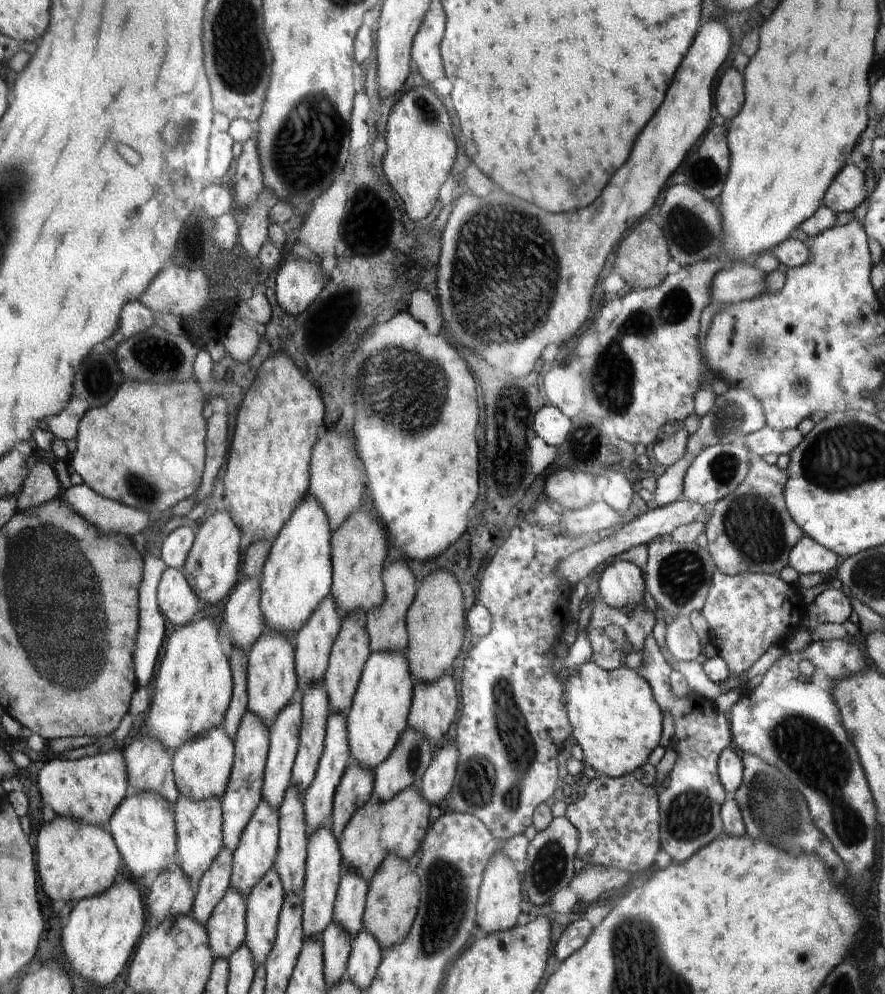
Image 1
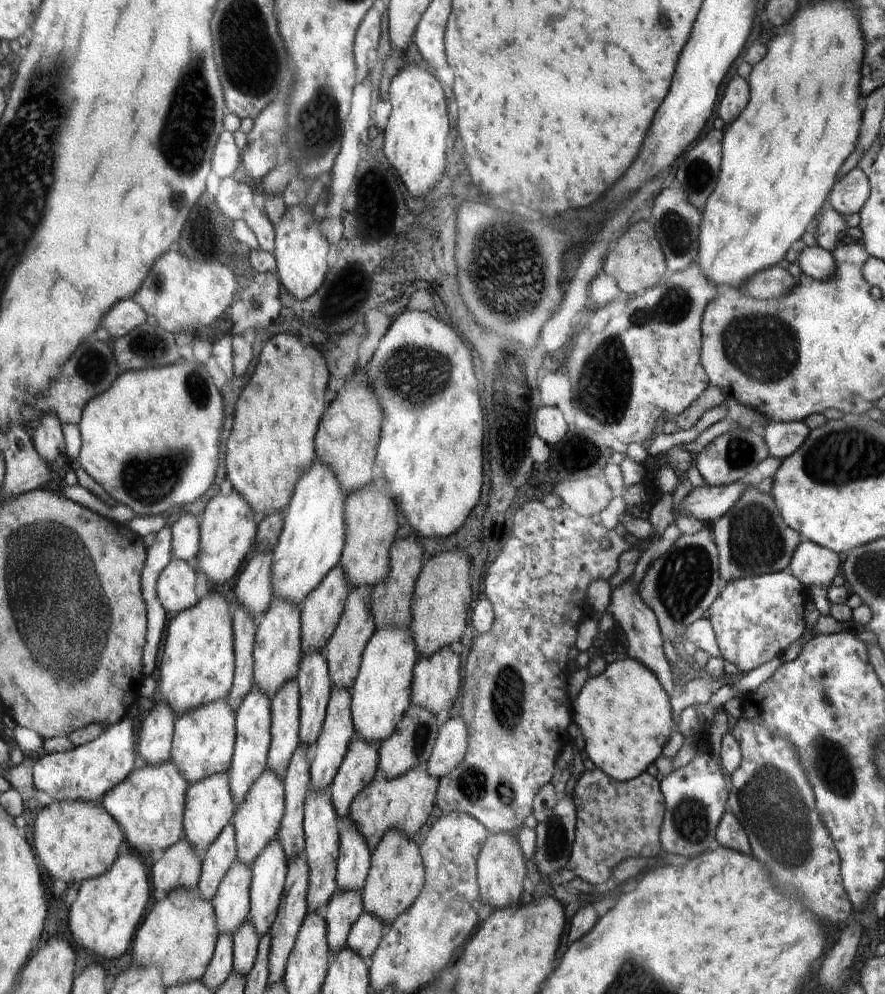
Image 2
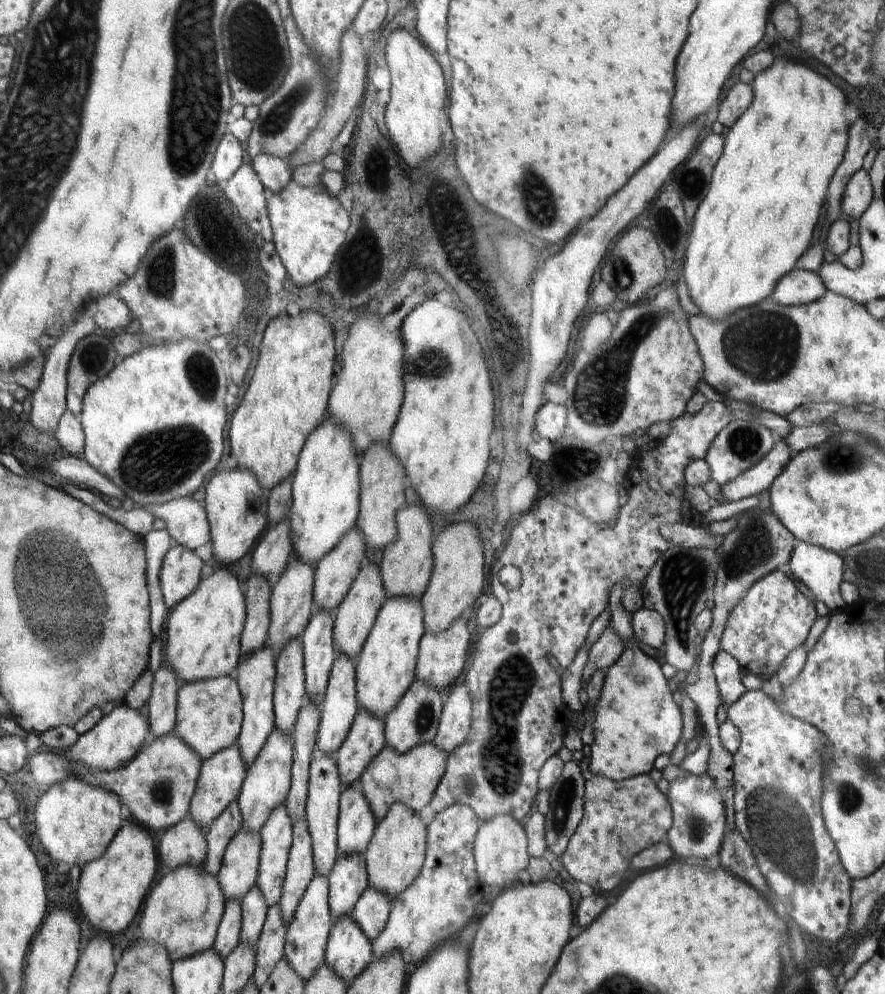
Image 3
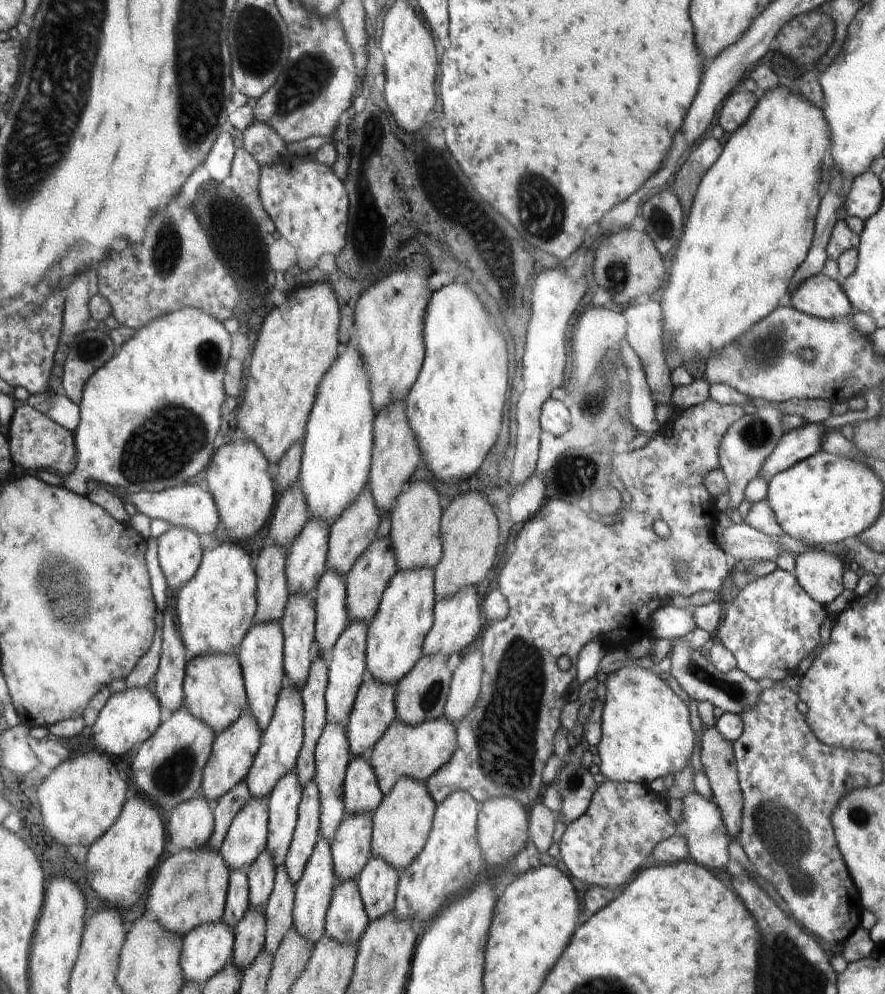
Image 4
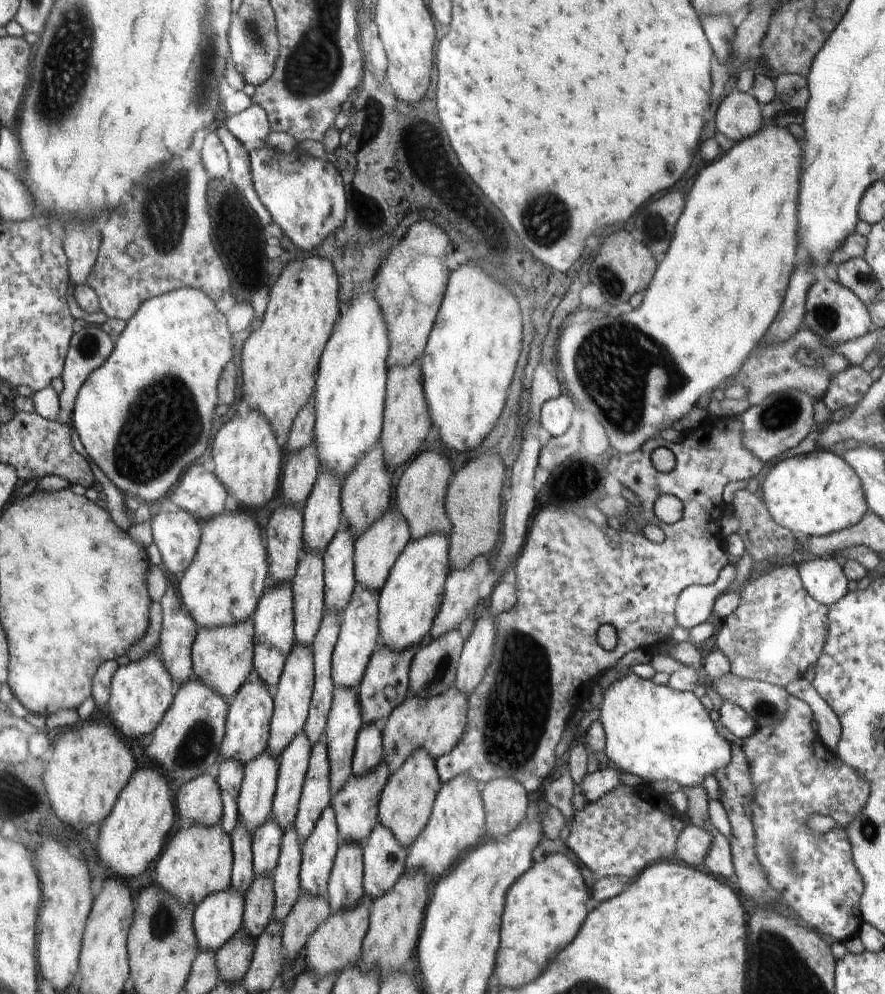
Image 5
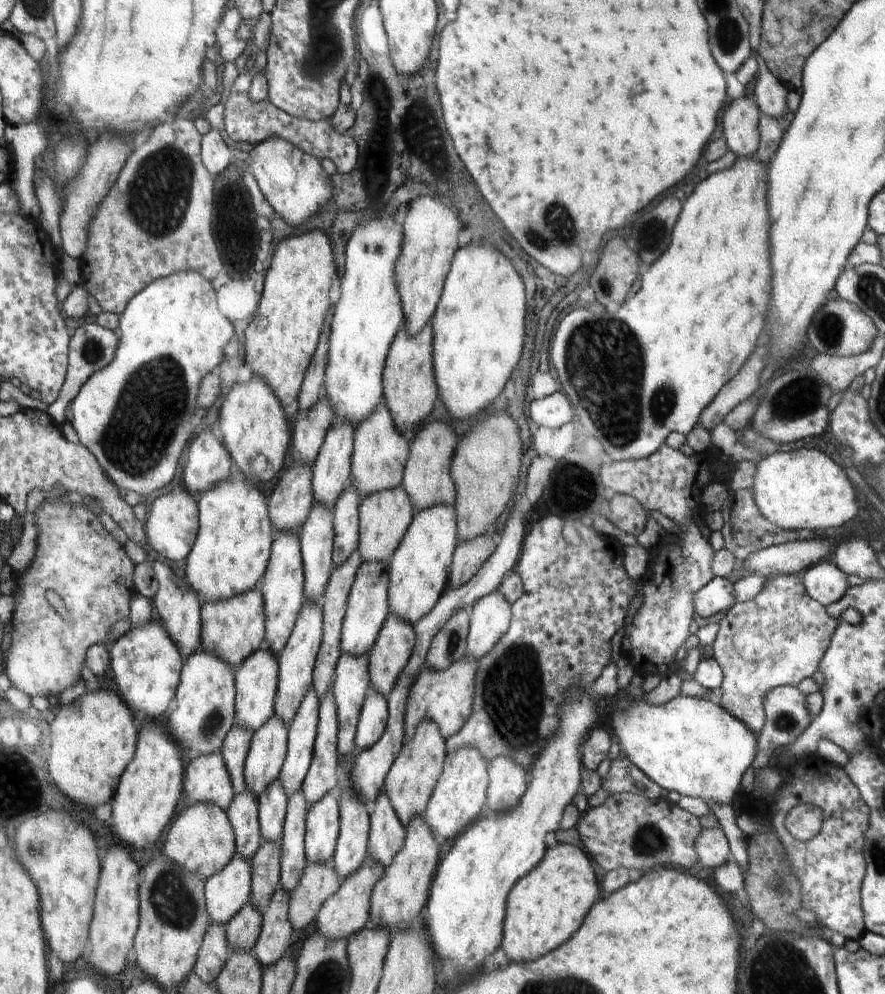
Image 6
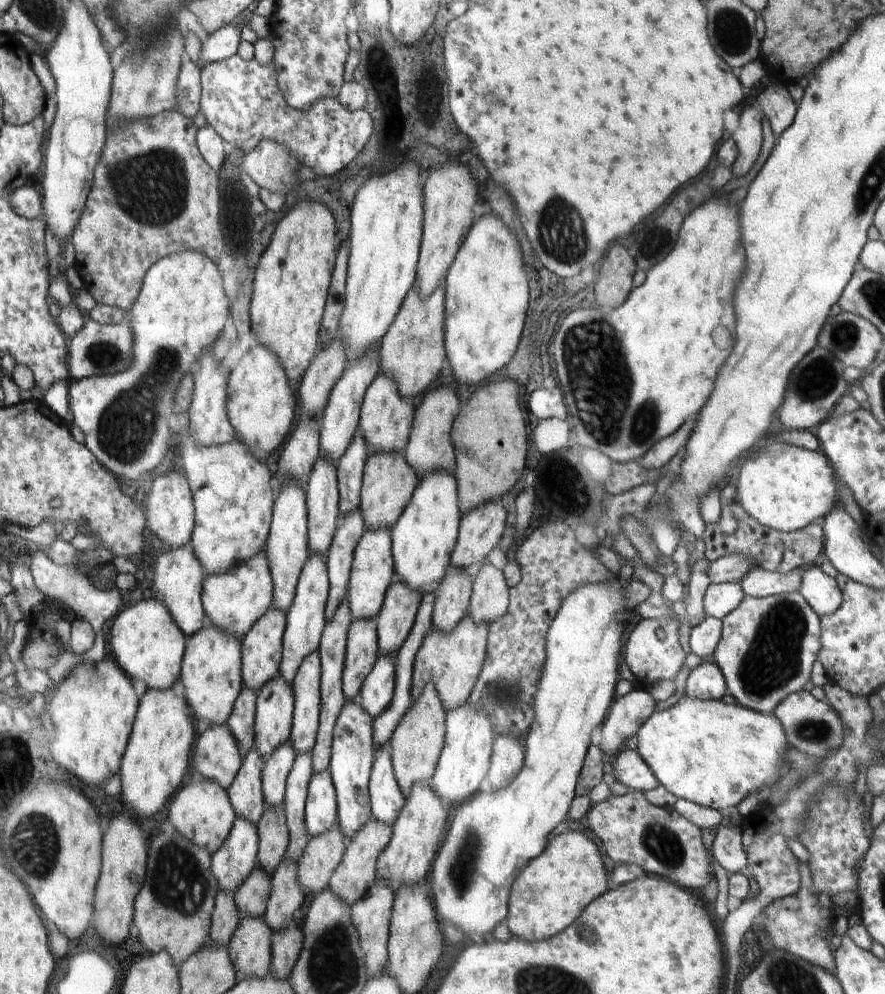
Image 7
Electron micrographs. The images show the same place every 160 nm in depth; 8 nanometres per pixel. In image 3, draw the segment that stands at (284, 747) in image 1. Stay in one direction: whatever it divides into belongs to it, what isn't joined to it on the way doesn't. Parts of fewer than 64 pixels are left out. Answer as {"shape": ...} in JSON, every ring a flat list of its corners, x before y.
{"shape":[[301,640,292,641,275,660,275,728,291,736,306,698]]}

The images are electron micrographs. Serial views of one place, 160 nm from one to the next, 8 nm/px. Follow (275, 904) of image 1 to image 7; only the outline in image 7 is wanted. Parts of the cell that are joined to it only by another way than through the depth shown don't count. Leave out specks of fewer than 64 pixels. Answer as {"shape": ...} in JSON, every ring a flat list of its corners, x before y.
{"shape":[[316,652,304,660,291,686,295,695,291,740,296,755,310,752,316,744,322,706,320,679,321,660]]}

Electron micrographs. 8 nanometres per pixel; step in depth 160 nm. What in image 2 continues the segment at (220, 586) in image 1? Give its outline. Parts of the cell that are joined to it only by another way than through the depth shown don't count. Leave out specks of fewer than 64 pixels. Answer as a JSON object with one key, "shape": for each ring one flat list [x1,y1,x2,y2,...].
{"shape":[[236,491,228,496,218,493,205,506,201,513,200,544,197,558,197,568,204,574,208,582,214,586,222,586,232,580,240,568,244,558,255,540,256,524,251,506]]}

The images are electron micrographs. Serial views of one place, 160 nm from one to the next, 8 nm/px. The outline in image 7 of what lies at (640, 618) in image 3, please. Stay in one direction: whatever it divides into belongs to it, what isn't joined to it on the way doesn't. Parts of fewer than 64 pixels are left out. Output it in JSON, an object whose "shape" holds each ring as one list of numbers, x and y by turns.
{"shape":[[739,582,710,583,703,598,705,613,708,617,722,620,727,614,737,609,744,597]]}

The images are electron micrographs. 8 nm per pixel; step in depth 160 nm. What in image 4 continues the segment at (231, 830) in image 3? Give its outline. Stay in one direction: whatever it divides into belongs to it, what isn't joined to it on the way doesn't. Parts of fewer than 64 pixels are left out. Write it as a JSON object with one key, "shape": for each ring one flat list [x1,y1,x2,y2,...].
{"shape":[[242,781,222,799,212,804,211,809,214,811,215,826,209,842,210,849,219,853,234,817,241,811,241,808,249,804,250,799,251,794,248,787,245,781]]}

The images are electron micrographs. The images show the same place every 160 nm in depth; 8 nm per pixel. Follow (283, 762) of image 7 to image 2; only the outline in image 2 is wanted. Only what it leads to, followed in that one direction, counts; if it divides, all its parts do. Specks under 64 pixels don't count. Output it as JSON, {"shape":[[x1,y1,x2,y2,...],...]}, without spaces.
{"shape":[[248,917,233,936,234,971,247,975,254,966,260,936]]}

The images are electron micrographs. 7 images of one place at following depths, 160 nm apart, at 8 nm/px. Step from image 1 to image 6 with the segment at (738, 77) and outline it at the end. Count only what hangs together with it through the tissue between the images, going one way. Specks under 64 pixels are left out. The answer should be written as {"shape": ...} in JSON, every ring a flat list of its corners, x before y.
{"shape":[[748,95,734,99,724,112,724,140,738,157,752,155,759,147,759,120,762,112]]}

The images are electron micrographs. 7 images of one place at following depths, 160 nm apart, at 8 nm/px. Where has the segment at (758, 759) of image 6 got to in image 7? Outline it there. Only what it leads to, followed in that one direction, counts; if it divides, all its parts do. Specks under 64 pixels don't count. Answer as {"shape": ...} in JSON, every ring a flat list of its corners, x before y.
{"shape":[[802,690,786,695,786,698,775,706,772,716,782,725,787,744,804,754,825,757,844,742,845,733,840,717,828,701,816,700,811,691]]}

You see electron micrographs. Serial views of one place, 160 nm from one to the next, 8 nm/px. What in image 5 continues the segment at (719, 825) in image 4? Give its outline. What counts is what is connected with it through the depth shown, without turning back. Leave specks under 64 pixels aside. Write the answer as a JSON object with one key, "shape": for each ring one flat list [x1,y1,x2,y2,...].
{"shape":[[706,819,701,827,712,837,711,845,703,860,704,866,708,868,710,874,718,878,730,878,735,874,730,841,711,823,710,819]]}

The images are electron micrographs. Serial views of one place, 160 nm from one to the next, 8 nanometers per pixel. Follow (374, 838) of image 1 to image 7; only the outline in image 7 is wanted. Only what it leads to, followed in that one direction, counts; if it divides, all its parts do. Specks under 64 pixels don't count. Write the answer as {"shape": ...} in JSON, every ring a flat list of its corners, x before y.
{"shape":[[468,614,460,621,460,624,447,635,443,635,440,631,436,631,432,626,429,633,423,639,421,647,415,656,413,677,411,680,411,697,413,702,422,694,425,686,431,681,435,686,439,699,443,703,446,713,451,710,461,709,467,704,474,683,478,680,484,659,487,653,487,626,485,623,477,625,472,617]]}

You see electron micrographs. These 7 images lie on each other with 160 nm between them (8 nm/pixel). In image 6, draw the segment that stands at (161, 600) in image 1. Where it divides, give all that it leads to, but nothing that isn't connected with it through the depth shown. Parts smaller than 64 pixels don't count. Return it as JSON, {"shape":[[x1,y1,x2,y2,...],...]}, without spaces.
{"shape":[[186,490,180,494,170,492,166,496,158,497,151,505,145,521,147,526,148,544,172,562,186,561,198,538,198,499]]}

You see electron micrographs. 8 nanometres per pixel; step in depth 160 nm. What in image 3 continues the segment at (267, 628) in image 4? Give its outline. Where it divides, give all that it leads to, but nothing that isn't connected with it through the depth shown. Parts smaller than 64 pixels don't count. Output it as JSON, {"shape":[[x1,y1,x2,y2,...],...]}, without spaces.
{"shape":[[262,648,239,664,237,674,239,690,243,695,242,732,239,734,237,749,243,756,243,765,250,769,257,760,263,746,268,742,275,728,275,658,266,648]]}

